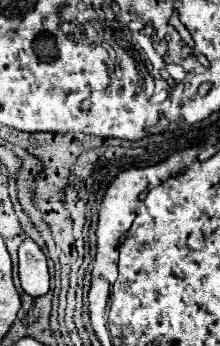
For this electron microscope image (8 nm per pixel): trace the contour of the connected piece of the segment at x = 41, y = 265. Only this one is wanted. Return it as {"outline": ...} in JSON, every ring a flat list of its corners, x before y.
{"outline":[[32,240,22,242,18,256,20,256,20,282,22,284,50,284,46,256]]}

